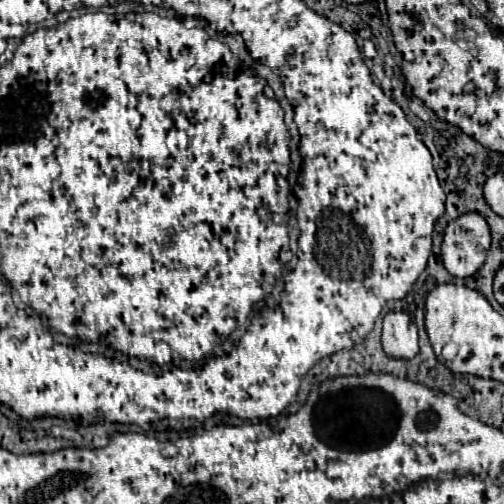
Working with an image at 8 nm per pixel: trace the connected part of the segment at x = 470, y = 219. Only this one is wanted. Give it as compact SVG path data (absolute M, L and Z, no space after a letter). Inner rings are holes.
M464 213L448 223L442 241L442 263L456 277L474 275L490 249L490 227L480 213Z

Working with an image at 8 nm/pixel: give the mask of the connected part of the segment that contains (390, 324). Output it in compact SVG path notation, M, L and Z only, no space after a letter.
M408 311L386 313L382 347L390 357L400 359L412 359L418 353L418 329Z

